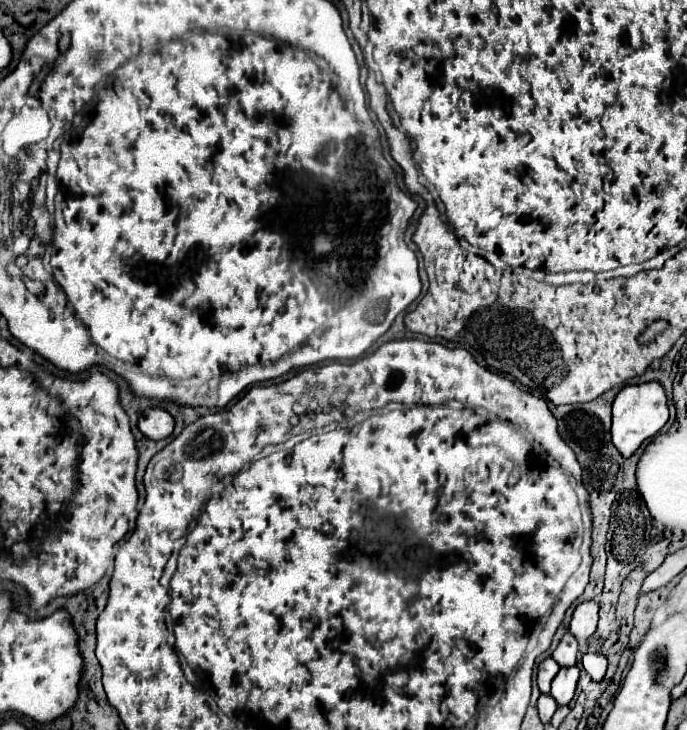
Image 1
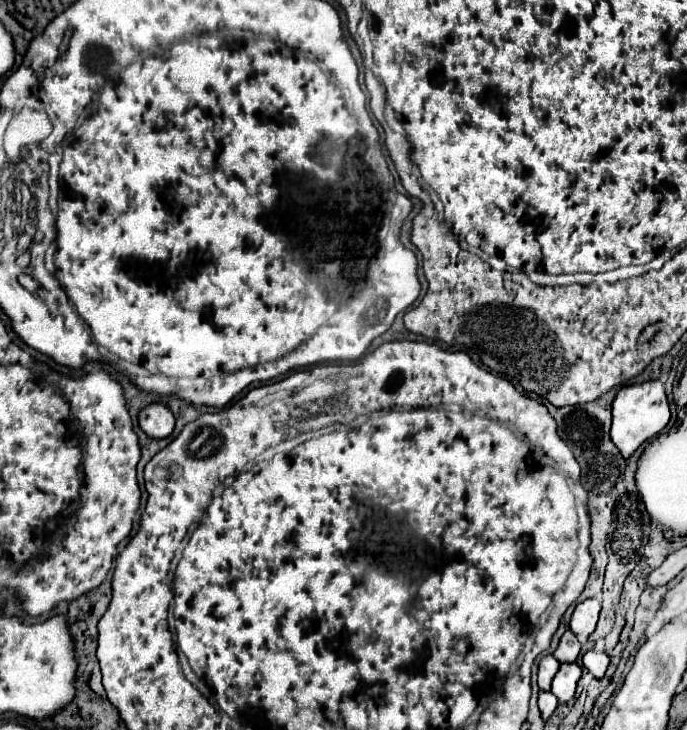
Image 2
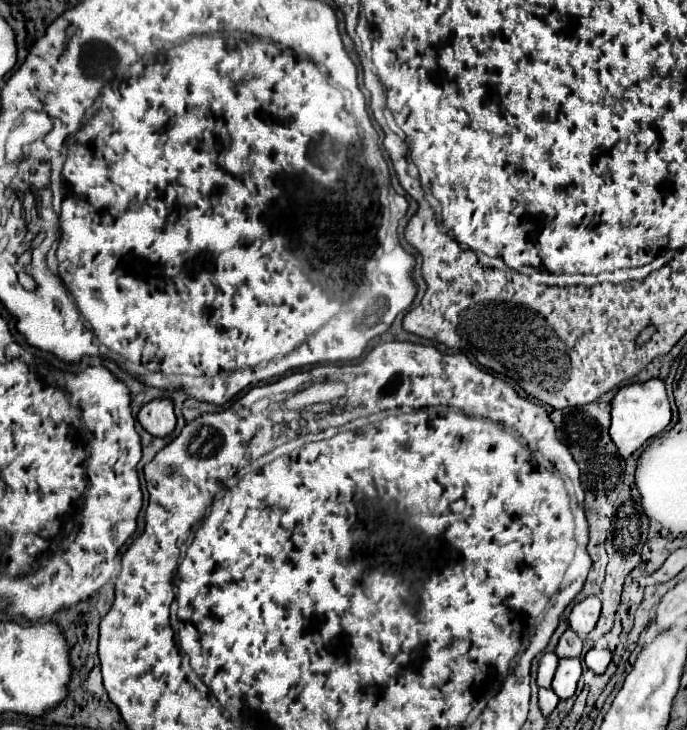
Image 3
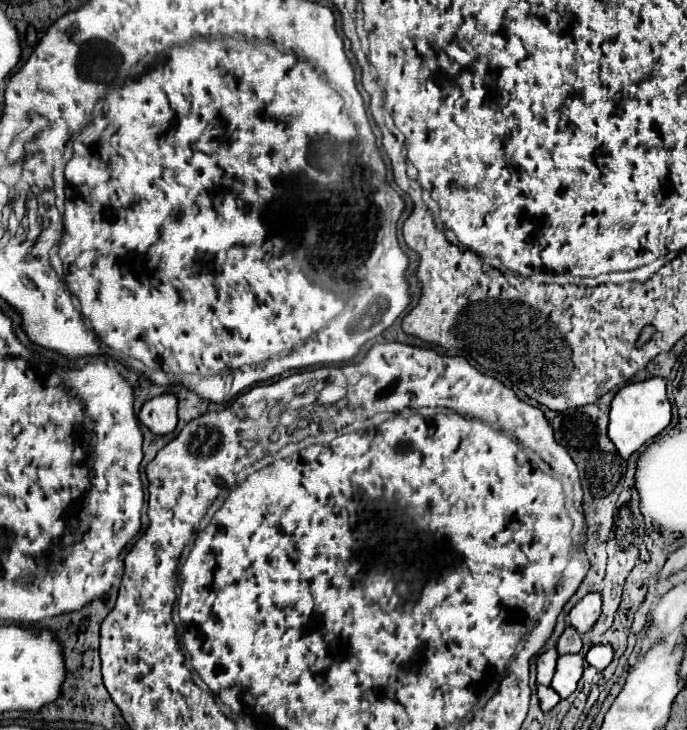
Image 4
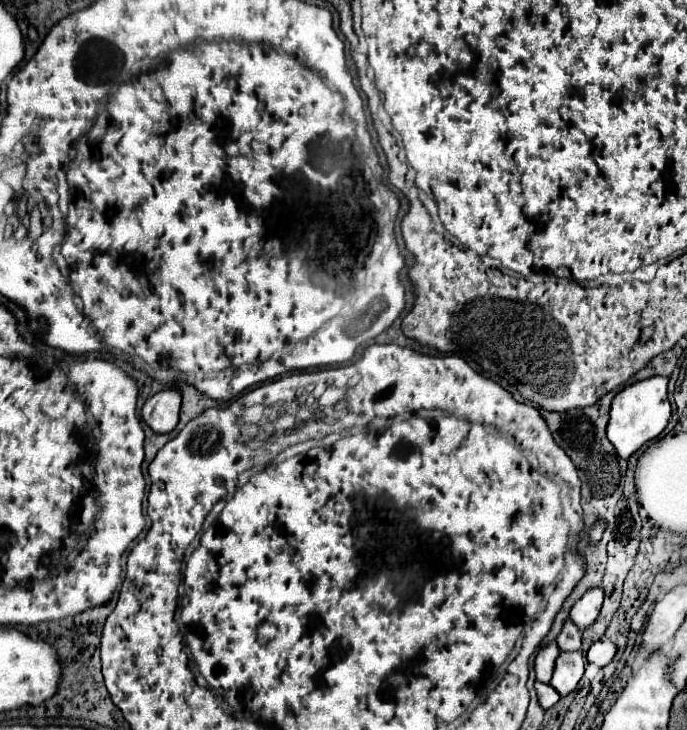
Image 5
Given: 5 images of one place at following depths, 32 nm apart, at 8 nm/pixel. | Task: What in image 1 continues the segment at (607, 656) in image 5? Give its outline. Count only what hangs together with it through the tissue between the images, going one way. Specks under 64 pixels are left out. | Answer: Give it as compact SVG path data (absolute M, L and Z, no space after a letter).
M588 652L584 654L582 658L582 664L584 664L584 670L588 672L588 676L594 680L594 682L600 682L606 674L606 664L608 660L600 654L600 652Z

